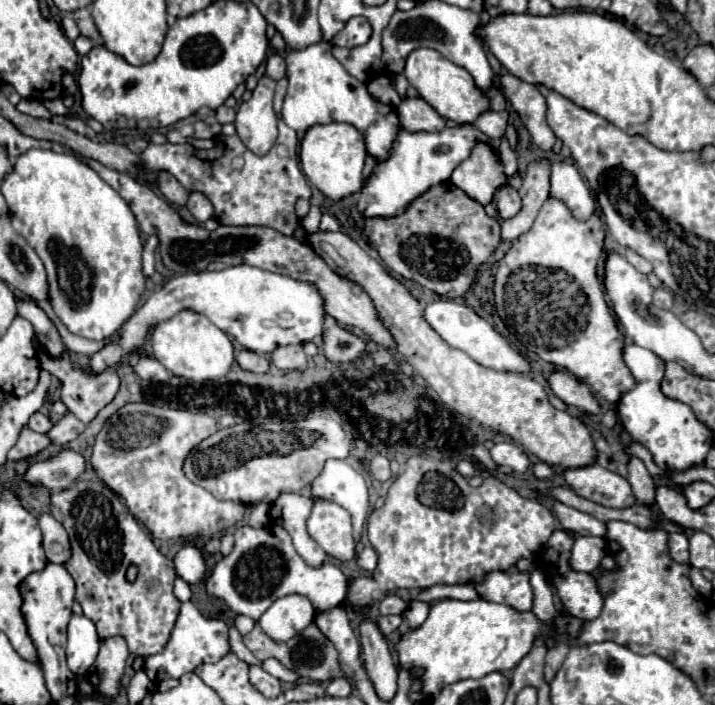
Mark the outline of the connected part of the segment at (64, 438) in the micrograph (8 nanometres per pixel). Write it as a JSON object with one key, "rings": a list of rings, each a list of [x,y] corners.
{"rings":[[[66,414],[60,422],[54,424],[54,428],[48,432],[48,438],[58,444],[58,446],[66,446],[70,444],[72,440],[76,440],[82,432],[86,430],[86,424],[80,422],[76,416],[72,414]]]}

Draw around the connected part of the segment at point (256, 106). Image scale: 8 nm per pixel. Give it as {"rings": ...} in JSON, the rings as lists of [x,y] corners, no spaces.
{"rings":[[[262,76],[252,92],[252,98],[240,104],[234,122],[240,140],[258,156],[266,154],[278,136],[278,116],[272,110],[274,88],[276,80]]]}

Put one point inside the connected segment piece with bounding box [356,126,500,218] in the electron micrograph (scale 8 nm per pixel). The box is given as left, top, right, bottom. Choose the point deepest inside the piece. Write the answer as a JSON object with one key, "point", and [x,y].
{"point":[419,161]}

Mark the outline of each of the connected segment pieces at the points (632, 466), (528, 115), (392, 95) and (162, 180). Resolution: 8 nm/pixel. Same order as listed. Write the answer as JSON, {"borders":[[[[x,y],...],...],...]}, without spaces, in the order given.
{"borders":[[[[630,458],[628,462],[628,482],[642,504],[654,504],[654,482],[648,474],[646,466],[638,458]]],[[[512,74],[500,76],[500,86],[506,96],[506,100],[512,104],[512,108],[518,112],[522,124],[532,136],[532,142],[544,150],[550,152],[554,146],[554,132],[546,124],[546,100],[538,92],[534,84],[522,82],[520,78]]],[[[378,76],[372,82],[368,82],[368,90],[372,96],[376,96],[380,102],[390,104],[390,106],[398,106],[402,102],[402,98],[398,96],[398,92],[394,90],[394,86],[390,84],[388,76]]],[[[162,172],[160,178],[158,178],[158,188],[162,192],[162,196],[174,204],[174,206],[186,206],[186,188],[174,178],[170,176],[168,172]]]]}

